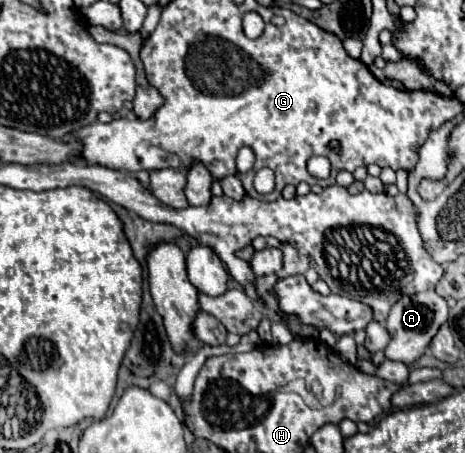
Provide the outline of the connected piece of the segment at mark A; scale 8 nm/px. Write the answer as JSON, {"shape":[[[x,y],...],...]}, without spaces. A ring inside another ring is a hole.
{"shape":[[[435,291],[403,295],[391,307],[389,317],[387,317],[387,331],[391,335],[391,343],[385,349],[385,357],[411,365],[415,359],[419,359],[423,355],[431,337],[439,331],[439,327],[445,321],[447,321],[447,301],[441,295],[437,295]]]}

